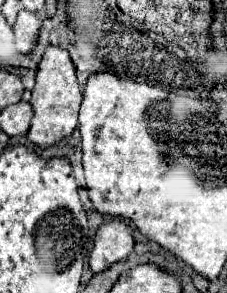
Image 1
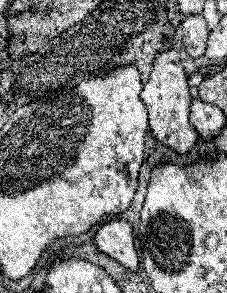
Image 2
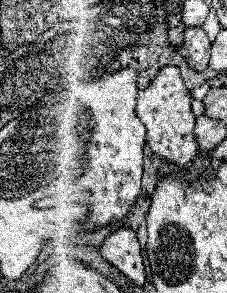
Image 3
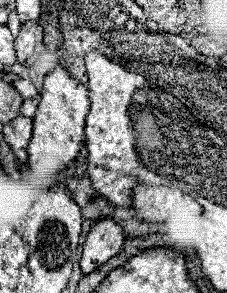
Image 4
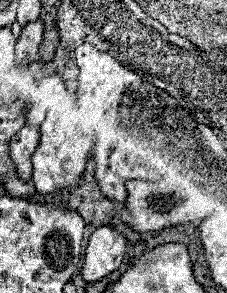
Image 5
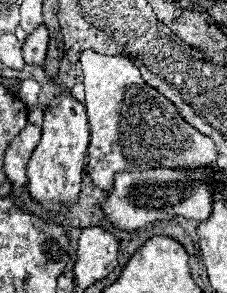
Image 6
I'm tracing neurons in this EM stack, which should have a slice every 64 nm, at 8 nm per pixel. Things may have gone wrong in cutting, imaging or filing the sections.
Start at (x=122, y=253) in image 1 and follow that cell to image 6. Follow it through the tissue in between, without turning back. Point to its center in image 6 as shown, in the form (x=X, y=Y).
(x=97, y=250)

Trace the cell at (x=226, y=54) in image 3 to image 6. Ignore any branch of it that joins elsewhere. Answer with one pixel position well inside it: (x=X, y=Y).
(x=9, y=51)

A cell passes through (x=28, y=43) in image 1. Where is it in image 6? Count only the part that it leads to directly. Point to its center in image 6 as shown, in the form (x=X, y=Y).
(x=34, y=53)

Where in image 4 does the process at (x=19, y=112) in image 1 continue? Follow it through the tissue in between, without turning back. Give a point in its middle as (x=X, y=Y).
(x=17, y=132)

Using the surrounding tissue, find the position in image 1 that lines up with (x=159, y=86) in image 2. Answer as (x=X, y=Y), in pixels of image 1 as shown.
(x=66, y=90)

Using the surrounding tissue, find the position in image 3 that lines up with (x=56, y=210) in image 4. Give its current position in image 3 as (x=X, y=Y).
(x=171, y=218)

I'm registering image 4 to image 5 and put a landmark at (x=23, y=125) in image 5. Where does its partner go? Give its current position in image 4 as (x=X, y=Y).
(x=18, y=119)

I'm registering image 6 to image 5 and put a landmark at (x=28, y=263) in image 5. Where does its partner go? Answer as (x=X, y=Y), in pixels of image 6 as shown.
(x=22, y=258)

